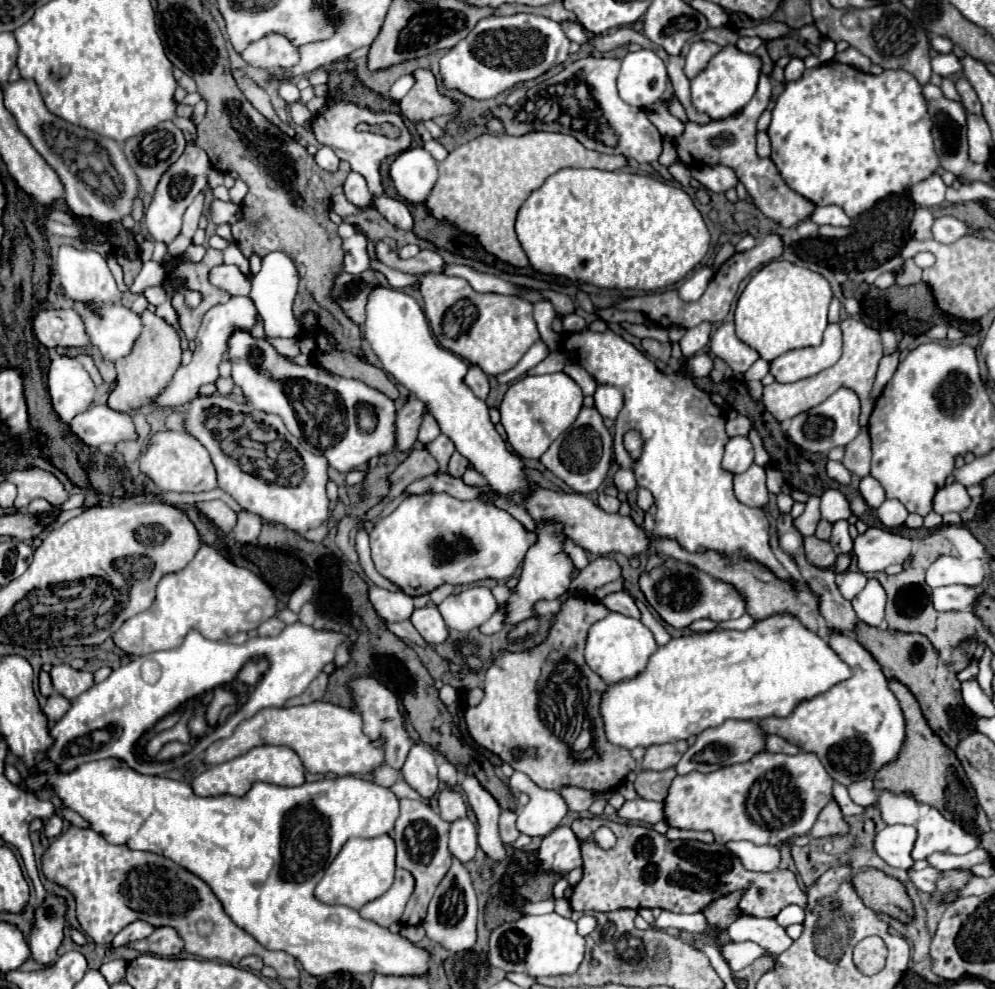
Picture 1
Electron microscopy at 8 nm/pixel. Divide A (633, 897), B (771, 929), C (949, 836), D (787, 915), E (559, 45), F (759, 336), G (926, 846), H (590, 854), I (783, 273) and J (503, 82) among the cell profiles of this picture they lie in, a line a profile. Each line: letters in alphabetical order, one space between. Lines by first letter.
A H
B
C G
D
E J
F I

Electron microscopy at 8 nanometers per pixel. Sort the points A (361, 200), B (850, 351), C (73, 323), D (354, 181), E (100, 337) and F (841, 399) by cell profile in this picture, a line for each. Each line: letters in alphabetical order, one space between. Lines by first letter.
A D
B
C
E
F

